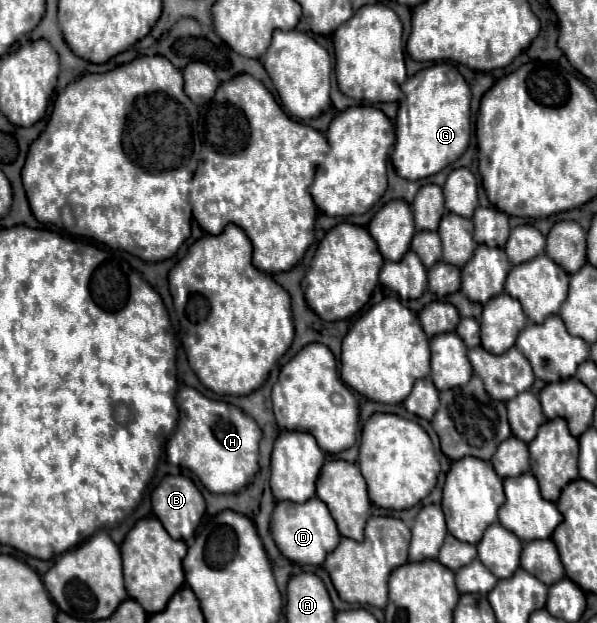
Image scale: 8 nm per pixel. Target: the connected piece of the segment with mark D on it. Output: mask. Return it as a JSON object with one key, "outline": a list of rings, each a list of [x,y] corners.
{"outline":[[[317,496],[309,498],[309,502],[303,504],[277,502],[271,516],[271,534],[281,554],[297,564],[323,564],[329,550],[333,550],[341,538],[337,524],[329,514],[329,508]]]}

